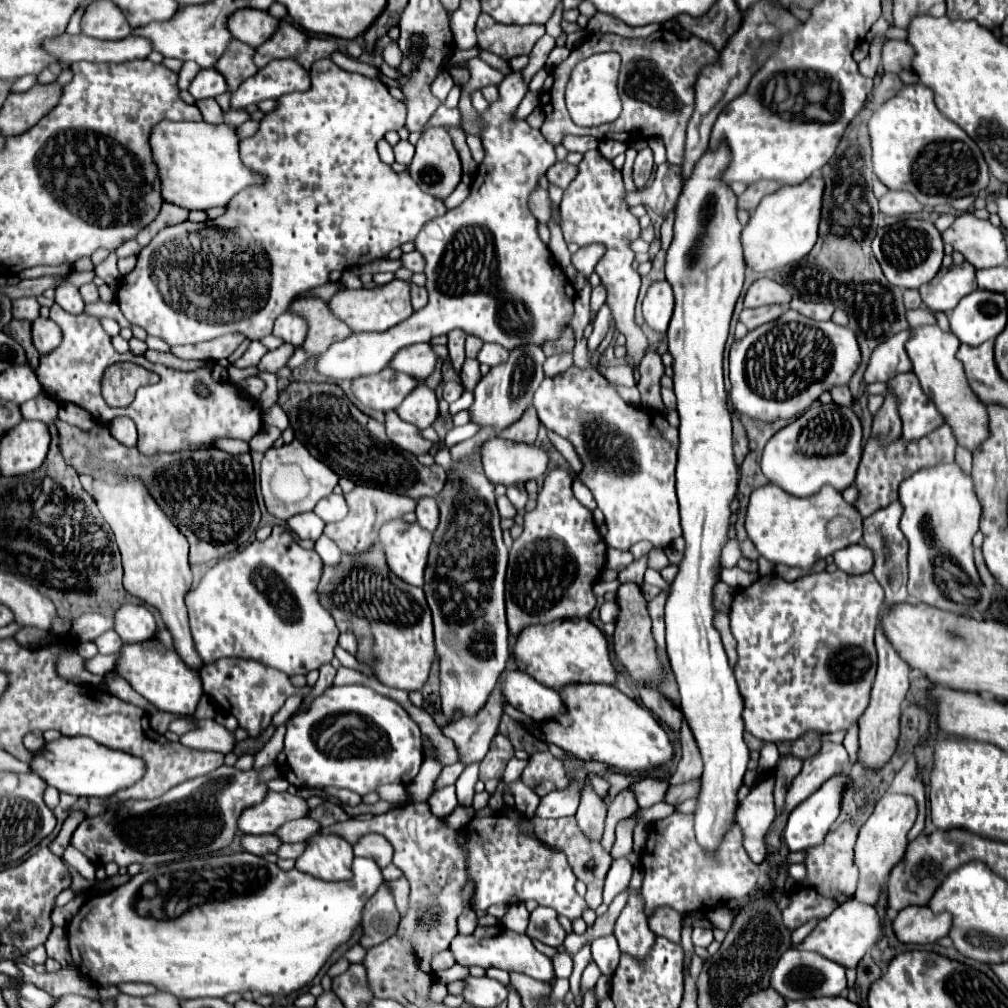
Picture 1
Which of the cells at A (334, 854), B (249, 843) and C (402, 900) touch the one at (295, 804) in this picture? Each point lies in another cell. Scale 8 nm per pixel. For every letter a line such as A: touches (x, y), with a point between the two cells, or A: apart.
A: apart
B: touches (258, 834)
C: apart

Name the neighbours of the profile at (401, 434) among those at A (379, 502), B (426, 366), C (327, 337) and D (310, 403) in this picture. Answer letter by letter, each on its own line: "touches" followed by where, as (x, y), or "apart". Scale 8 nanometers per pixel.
A: apart
B: apart
C: apart
D: touches (394, 442)

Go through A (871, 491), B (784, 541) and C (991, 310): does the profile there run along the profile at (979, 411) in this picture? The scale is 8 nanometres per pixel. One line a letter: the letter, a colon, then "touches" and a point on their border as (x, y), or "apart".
A: touches (953, 432)
B: apart
C: touches (955, 336)

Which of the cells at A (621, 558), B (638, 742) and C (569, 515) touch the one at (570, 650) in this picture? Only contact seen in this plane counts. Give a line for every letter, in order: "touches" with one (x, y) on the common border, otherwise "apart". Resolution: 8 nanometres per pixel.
A: apart
B: touches (587, 683)
C: touches (546, 624)

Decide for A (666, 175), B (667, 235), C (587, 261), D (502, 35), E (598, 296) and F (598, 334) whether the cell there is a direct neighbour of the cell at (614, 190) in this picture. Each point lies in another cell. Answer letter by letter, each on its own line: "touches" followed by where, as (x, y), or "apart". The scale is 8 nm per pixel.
A: touches (625, 201)
B: apart
C: touches (603, 253)
D: apart
E: touches (606, 292)
F: touches (610, 311)

